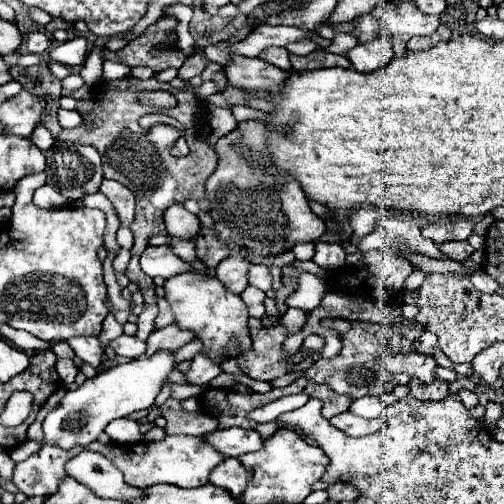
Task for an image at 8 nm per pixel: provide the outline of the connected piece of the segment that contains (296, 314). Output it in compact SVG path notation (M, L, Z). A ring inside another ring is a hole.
M288 308L286 314L282 316L280 324L284 324L290 334L294 334L294 332L302 330L302 326L306 324L306 320L308 320L308 314L304 310L300 310L300 308Z

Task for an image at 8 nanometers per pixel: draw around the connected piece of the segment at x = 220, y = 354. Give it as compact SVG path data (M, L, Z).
M190 266L188 272L168 278L164 282L164 290L166 290L166 300L170 302L176 314L176 324L180 324L180 328L196 332L196 336L210 350L210 358L222 362L228 352L238 356L240 348L250 348L248 308L238 294L232 294L216 278L216 272L212 268L196 270L194 266Z

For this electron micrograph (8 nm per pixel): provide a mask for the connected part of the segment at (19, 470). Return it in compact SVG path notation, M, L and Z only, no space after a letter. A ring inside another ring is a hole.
M44 444L36 454L16 464L12 482L20 492L30 496L50 496L58 490L60 480L66 476L66 462L80 454L82 448L62 450L52 444Z

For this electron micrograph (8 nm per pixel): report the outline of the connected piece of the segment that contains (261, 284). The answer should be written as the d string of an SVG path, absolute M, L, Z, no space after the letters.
M252 264L250 272L248 272L248 282L250 286L256 286L260 290L270 290L270 282L272 282L272 274L270 268L264 264Z

